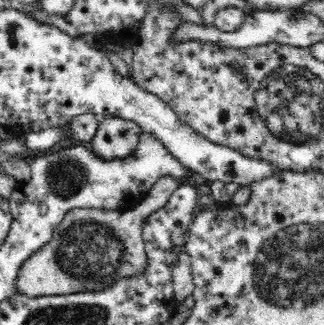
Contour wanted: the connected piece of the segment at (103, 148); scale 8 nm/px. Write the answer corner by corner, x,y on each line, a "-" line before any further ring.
96,116
99,128
90,142
93,154
102,160
128,160
138,148
143,130
133,121

